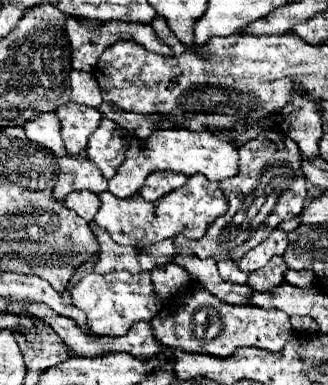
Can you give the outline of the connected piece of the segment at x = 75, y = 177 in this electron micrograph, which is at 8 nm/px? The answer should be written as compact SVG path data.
M63 156L57 160L61 174L57 180L57 186L53 190L53 196L57 202L63 202L67 194L75 190L91 190L91 192L105 192L107 190L107 180L101 176L99 168L91 164L87 158L73 158L73 156Z

